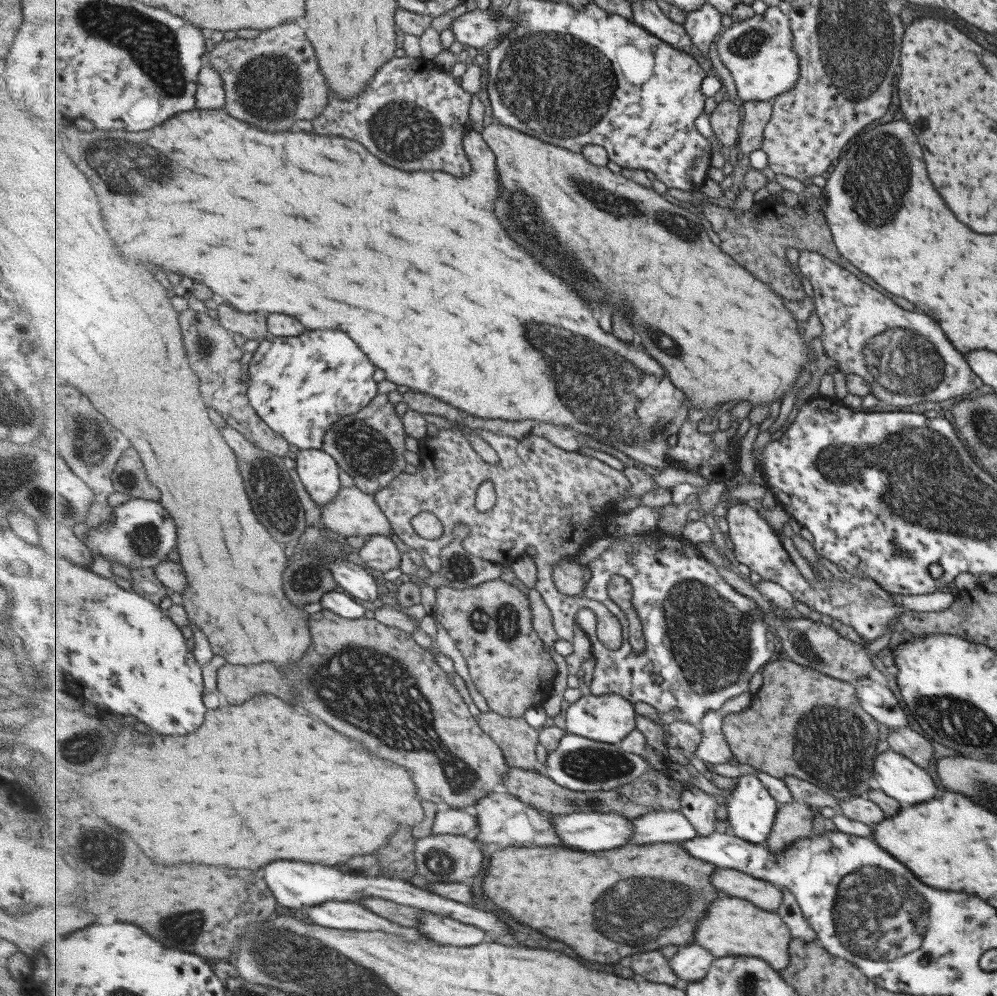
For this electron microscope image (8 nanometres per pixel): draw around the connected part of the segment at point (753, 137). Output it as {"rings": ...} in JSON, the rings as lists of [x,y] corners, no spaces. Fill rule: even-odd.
{"rings":[[[774,100],[745,102],[745,119],[740,136],[740,149],[748,155],[762,149],[765,141],[764,131],[772,120]]]}

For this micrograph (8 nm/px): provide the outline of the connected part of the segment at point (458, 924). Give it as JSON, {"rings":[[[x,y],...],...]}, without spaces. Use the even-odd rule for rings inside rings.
{"rings":[[[419,908],[419,926],[431,940],[451,946],[475,946],[485,942],[487,933],[478,926],[435,914],[431,910]]]}

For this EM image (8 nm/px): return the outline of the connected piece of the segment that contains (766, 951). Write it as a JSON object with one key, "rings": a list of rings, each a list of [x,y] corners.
{"rings":[[[726,894],[718,900],[713,904],[713,912],[709,912],[709,920],[705,920],[705,924],[701,924],[701,932],[697,932],[697,944],[705,946],[717,959],[724,956],[761,957],[779,972],[789,966],[789,948],[794,936],[779,912],[775,914],[749,900]]]}

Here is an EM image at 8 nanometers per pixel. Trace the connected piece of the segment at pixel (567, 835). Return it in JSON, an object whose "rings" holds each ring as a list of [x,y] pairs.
{"rings":[[[575,812],[575,814],[552,814],[557,833],[561,835],[561,845],[571,846],[585,852],[597,850],[611,850],[629,843],[633,838],[633,822],[635,818],[621,815],[621,813],[604,812]]]}

